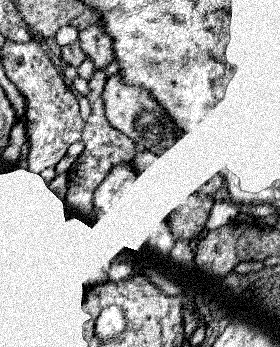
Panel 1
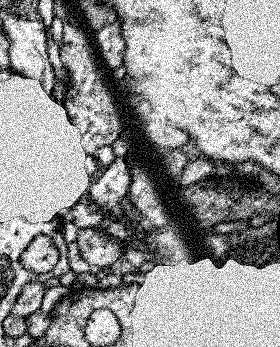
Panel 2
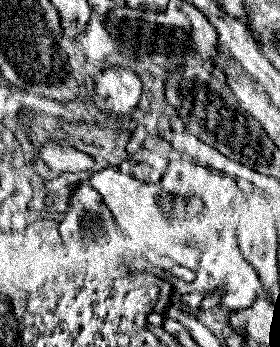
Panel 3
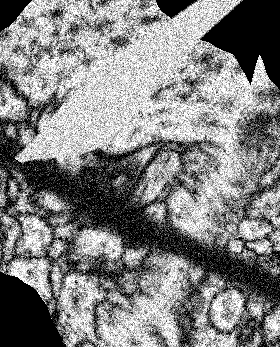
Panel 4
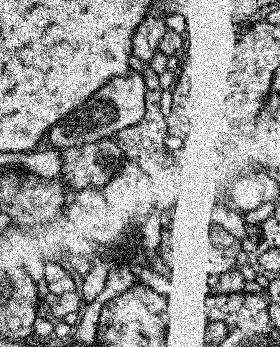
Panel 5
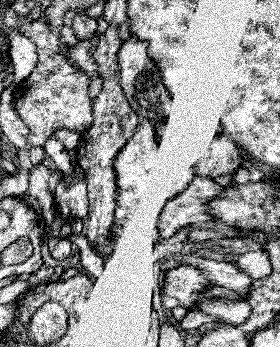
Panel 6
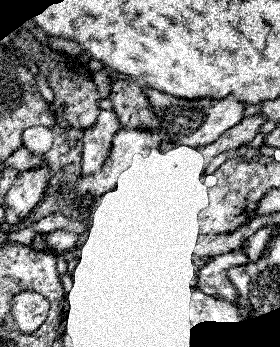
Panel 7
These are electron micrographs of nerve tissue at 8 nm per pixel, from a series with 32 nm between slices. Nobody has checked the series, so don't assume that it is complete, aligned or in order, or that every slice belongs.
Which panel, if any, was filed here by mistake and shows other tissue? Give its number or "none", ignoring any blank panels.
3

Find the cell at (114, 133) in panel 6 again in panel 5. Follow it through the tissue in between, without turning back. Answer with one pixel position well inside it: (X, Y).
(144, 145)

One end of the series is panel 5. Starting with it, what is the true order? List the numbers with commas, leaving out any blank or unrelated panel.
5, 1, 2, 4, 7, 6

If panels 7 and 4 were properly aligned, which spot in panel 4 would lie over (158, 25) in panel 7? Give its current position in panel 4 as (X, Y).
(169, 82)

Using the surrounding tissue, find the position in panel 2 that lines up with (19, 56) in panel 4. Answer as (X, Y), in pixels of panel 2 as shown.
(141, 4)

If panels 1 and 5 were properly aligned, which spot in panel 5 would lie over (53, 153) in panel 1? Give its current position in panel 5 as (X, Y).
(225, 137)

